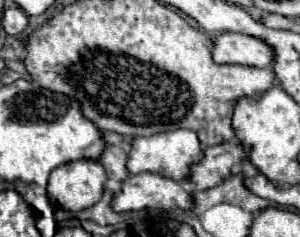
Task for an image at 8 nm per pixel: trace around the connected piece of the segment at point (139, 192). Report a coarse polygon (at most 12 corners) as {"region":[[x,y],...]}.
{"region":[[132,174],[112,208],[190,210],[192,194],[160,174]]}

